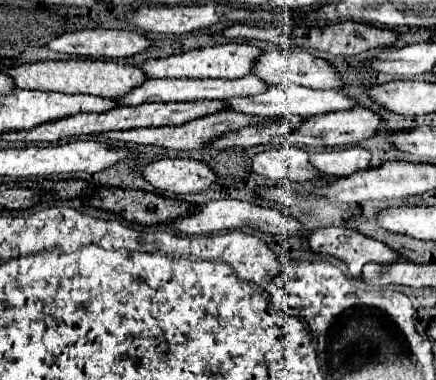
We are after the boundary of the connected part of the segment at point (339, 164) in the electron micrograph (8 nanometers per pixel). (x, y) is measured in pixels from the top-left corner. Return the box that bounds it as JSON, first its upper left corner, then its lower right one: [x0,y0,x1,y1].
[311,147,371,177]

